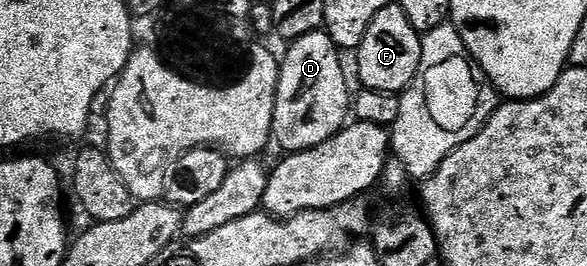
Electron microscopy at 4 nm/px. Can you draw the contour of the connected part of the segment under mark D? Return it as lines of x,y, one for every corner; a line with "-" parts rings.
321,31
302,35
287,46
288,54
280,61
280,78
272,120
272,141
284,148
285,154
301,153
303,149
326,143
344,128
350,117
350,93
344,78
341,50

